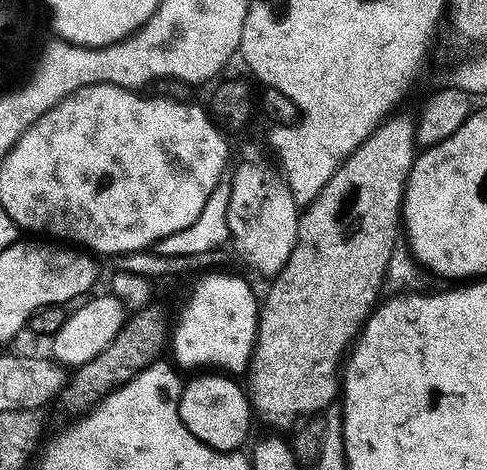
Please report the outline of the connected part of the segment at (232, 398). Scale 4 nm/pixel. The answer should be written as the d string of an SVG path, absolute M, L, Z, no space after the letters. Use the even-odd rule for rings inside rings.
M203 371L191 382L182 386L179 395L179 418L181 423L201 443L219 453L242 450L251 433L253 410L244 386L234 376L222 371ZM200 376L200 377L197 377Z

